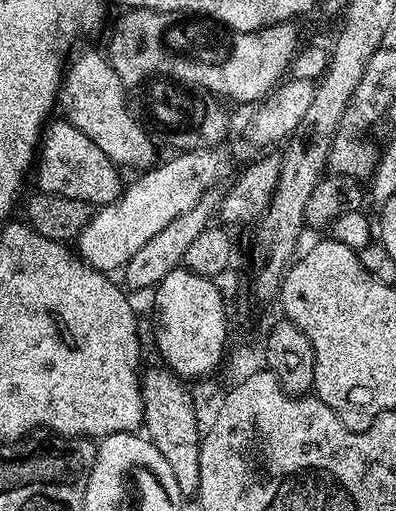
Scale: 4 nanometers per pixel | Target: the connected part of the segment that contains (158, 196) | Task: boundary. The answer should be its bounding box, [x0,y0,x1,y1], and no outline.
[75,148,229,271]

